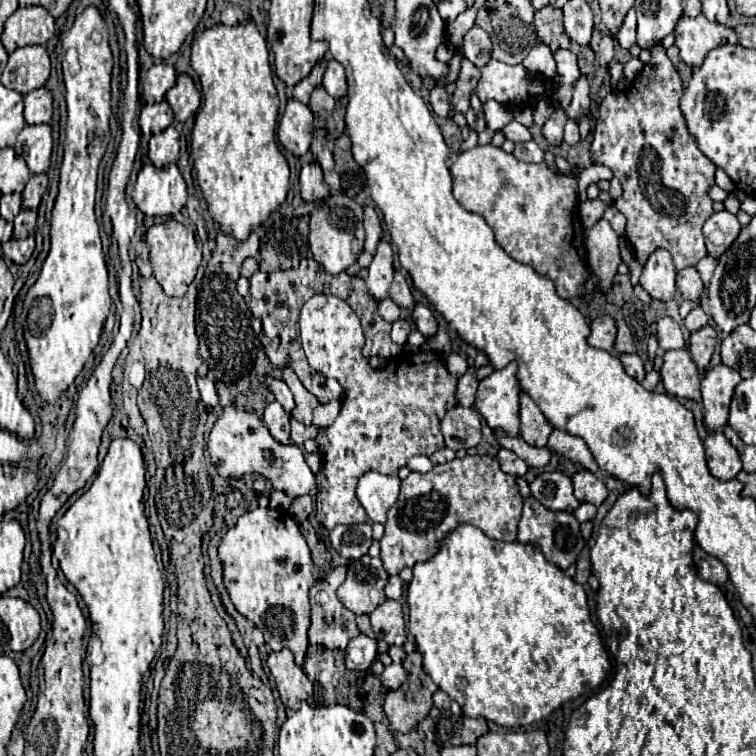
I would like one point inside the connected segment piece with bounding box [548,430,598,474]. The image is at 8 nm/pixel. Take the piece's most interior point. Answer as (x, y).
(562, 442)

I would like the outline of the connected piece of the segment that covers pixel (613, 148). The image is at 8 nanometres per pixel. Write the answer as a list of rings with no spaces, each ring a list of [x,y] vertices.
[[[662,44],[654,46],[652,60],[638,78],[632,82],[632,88],[624,90],[620,96],[606,96],[600,102],[594,142],[590,148],[590,158],[594,164],[608,166],[614,176],[620,180],[624,194],[614,200],[614,206],[628,218],[626,224],[626,240],[634,250],[640,266],[648,260],[648,256],[664,248],[672,254],[676,270],[686,266],[696,266],[698,260],[706,256],[706,244],[702,236],[702,224],[712,216],[712,200],[708,198],[708,188],[714,184],[716,166],[698,150],[696,140],[690,136],[682,112],[680,112],[680,96],[682,96],[682,80],[666,56]]]

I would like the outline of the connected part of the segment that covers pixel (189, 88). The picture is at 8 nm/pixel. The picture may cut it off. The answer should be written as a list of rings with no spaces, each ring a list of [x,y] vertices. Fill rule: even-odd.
[[[180,74],[178,80],[176,80],[176,86],[166,94],[166,102],[174,110],[174,120],[184,124],[200,108],[202,96],[196,90],[192,78],[188,78],[186,74]]]

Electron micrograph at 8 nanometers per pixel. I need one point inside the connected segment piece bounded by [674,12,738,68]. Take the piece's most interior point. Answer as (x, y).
(695, 37)

